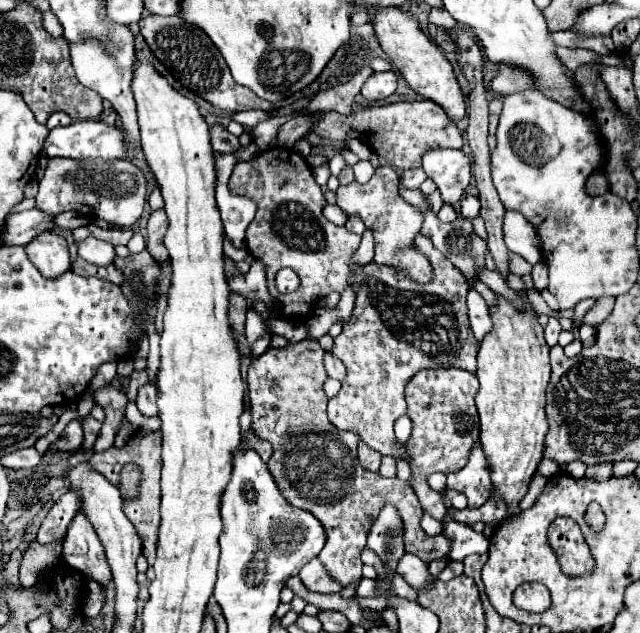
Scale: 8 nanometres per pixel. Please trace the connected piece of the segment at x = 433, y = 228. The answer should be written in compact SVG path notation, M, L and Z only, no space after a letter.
M399 186L399 194L401 194L409 204L413 204L413 206L421 206L423 216L425 216L425 222L423 222L421 234L427 236L427 238L433 242L433 246L435 246L437 250L441 250L441 252L453 262L455 268L461 270L461 274L465 276L465 280L467 280L469 286L471 286L473 280L479 278L477 270L479 270L479 268L485 268L485 254L487 254L487 242L485 242L481 236L475 234L471 220L457 218L457 220L451 222L451 224L443 224L443 222L439 222L437 216L427 208L427 200L425 200L425 196L423 196L419 190L403 190L403 186Z

